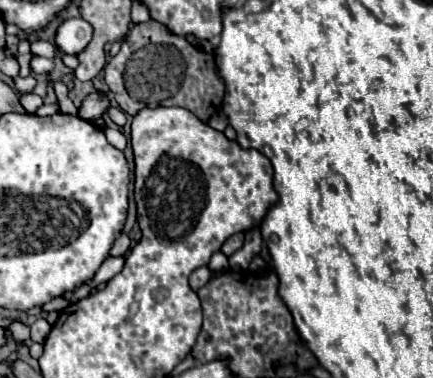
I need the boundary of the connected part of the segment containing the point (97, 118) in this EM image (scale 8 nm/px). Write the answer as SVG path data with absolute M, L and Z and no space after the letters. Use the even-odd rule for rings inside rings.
M93 93L83 101L83 107L79 109L79 115L83 119L91 119L95 125L105 127L103 123L103 113L109 109L109 101L103 93Z

